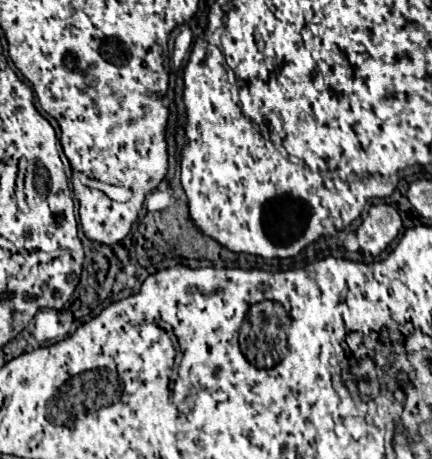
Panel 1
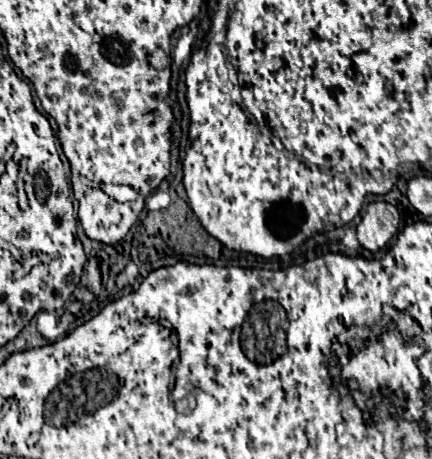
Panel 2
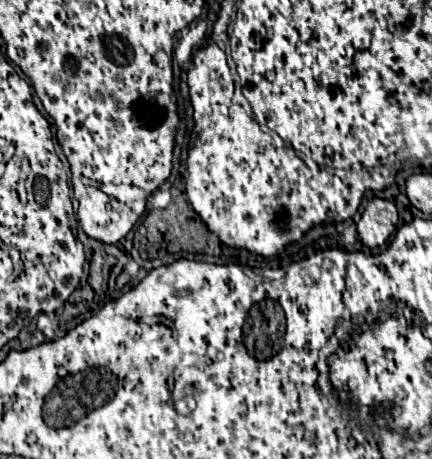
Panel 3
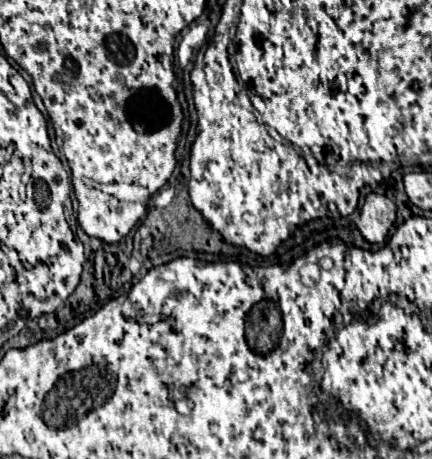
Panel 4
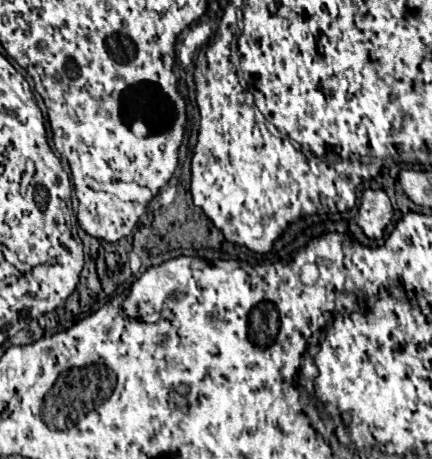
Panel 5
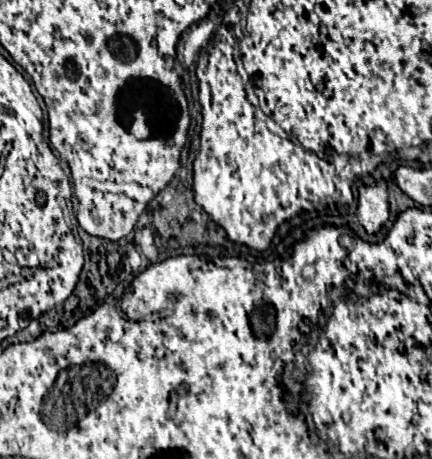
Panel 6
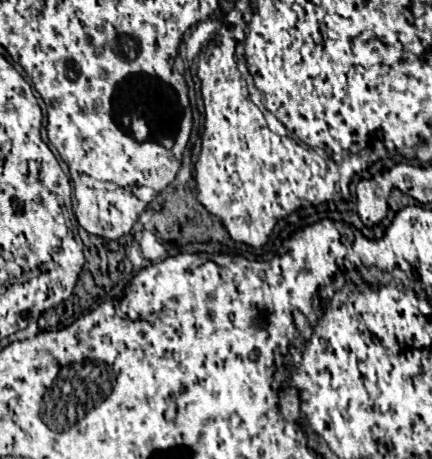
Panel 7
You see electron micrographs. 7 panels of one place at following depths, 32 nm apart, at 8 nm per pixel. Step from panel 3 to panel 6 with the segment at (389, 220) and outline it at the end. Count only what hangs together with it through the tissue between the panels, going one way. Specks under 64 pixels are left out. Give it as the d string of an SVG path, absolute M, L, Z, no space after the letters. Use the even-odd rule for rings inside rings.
M378 180L374 184L362 184L358 188L358 220L366 232L374 234L388 220L388 182Z

